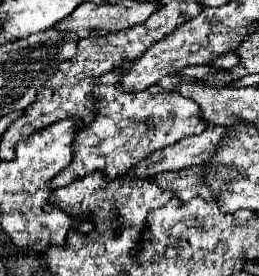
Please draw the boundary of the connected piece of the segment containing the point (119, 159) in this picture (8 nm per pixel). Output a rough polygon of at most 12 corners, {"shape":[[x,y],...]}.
{"shape":[[96,77],[96,119],[76,133],[54,189],[118,177],[206,129],[192,99],[124,93]]}

